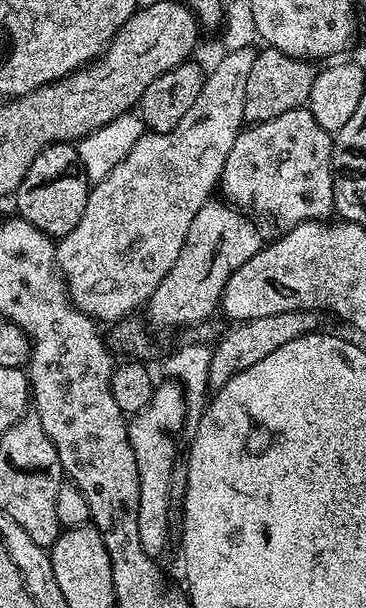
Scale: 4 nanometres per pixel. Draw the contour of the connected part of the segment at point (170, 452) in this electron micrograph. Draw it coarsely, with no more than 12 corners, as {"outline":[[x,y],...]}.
{"outline":[[164,380],[128,422],[138,464],[138,540],[168,542],[184,388]]}

